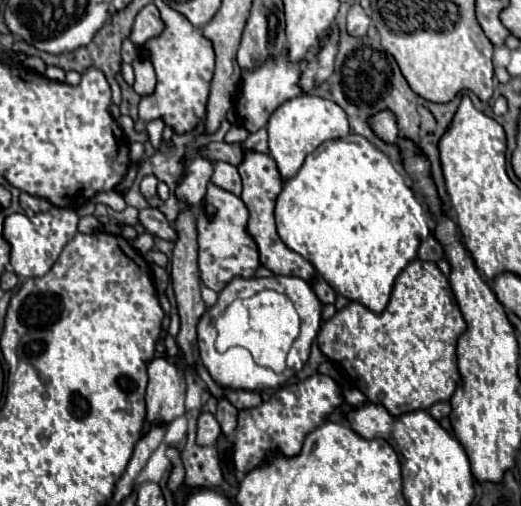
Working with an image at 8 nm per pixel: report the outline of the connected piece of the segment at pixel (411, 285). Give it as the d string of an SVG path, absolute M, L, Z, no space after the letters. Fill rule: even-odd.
M414 259L398 275L392 297L382 313L372 313L362 303L348 303L332 319L324 321L318 333L320 351L340 365L350 377L356 389L360 389L370 403L384 405L390 415L402 415L418 409L430 409L438 401L448 401L458 385L458 363L456 363L456 341L466 331L466 323L458 309L456 297L450 289L448 279L442 275L436 263Z

